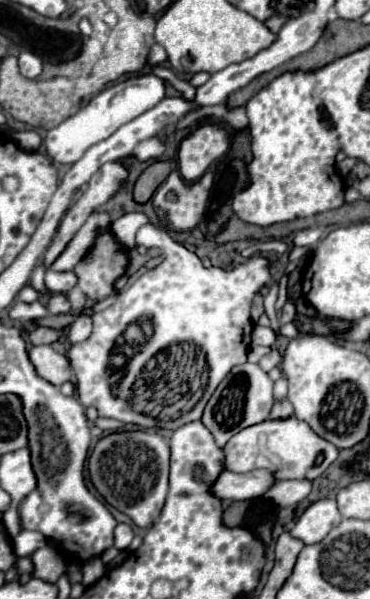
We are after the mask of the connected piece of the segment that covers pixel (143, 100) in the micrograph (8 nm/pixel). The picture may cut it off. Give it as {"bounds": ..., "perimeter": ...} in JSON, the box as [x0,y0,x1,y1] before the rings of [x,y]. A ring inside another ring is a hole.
{"bounds":[45,74,165,164],"perimeter":[[[139,74],[131,76],[123,82],[117,82],[103,92],[95,94],[85,106],[79,108],[77,114],[69,116],[65,122],[55,126],[53,130],[47,132],[45,136],[45,148],[47,154],[57,162],[57,164],[75,164],[93,144],[109,138],[115,130],[119,130],[123,124],[135,120],[143,112],[155,108],[161,100],[165,98],[165,80],[161,80],[155,74]]]}

